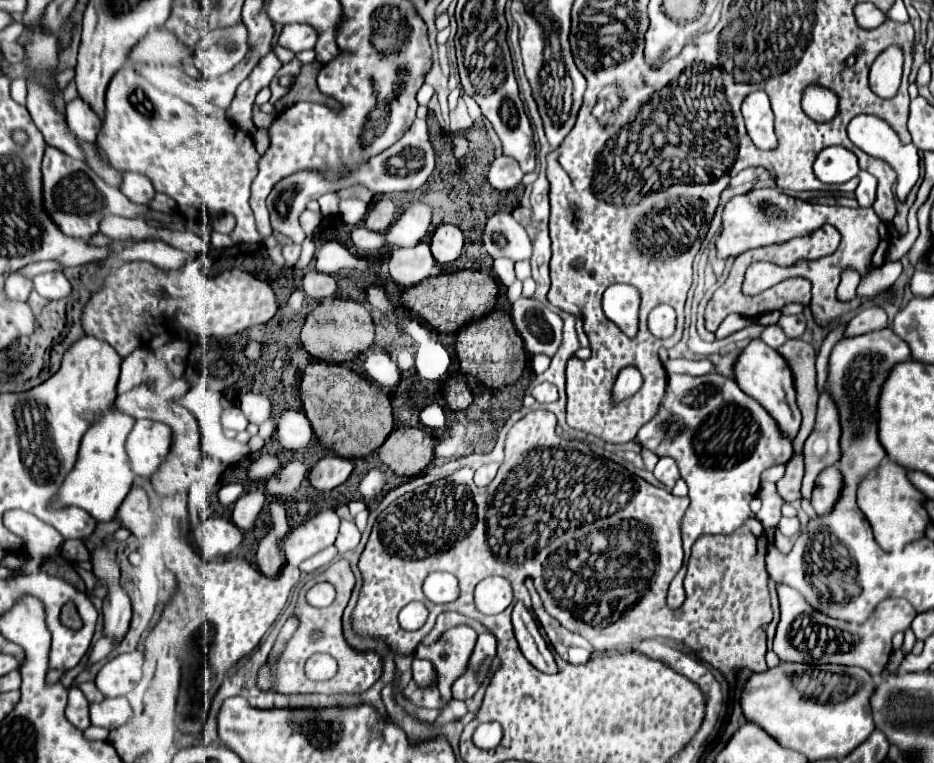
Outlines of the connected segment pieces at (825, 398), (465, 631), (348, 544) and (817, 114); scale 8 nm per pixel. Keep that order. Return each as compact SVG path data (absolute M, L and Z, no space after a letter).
M825 389L819 397L817 405L817 423L809 439L805 441L805 479L803 479L803 499L811 499L811 493L815 489L815 481L819 473L831 465L839 465L841 459L841 423L839 423L839 409L831 397L831 393Z
M459 625L459 627L453 627L447 633L443 633L441 639L437 643L433 643L431 647L419 645L415 649L417 657L433 661L433 665L437 669L439 691L441 691L443 699L451 699L453 681L467 671L469 657L473 653L477 637L478 634L471 627Z
M341 521L341 527L339 527L339 537L335 541L335 547L339 553L345 553L345 551L351 551L357 547L361 539L361 533L359 529L355 527L353 521Z
M811 83L803 89L803 99L801 99L803 111L818 123L831 121L837 111L839 111L839 97L835 91Z

